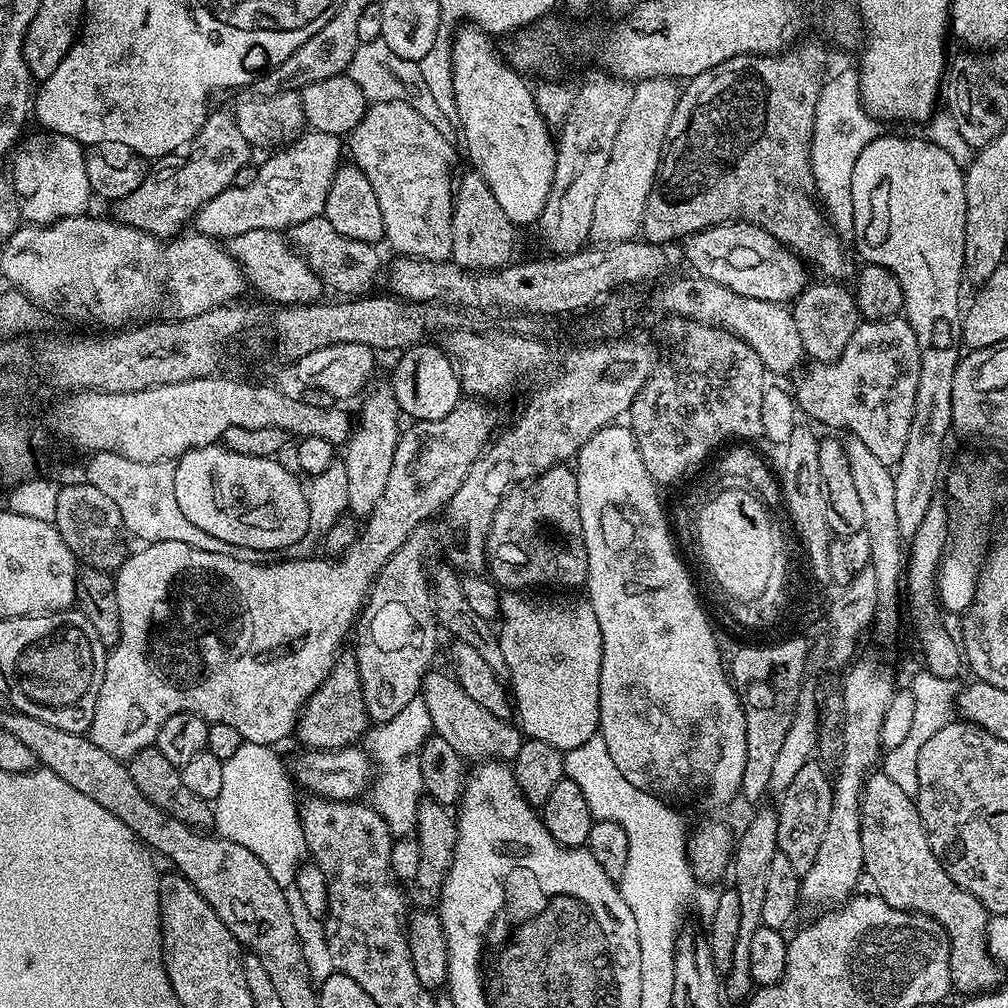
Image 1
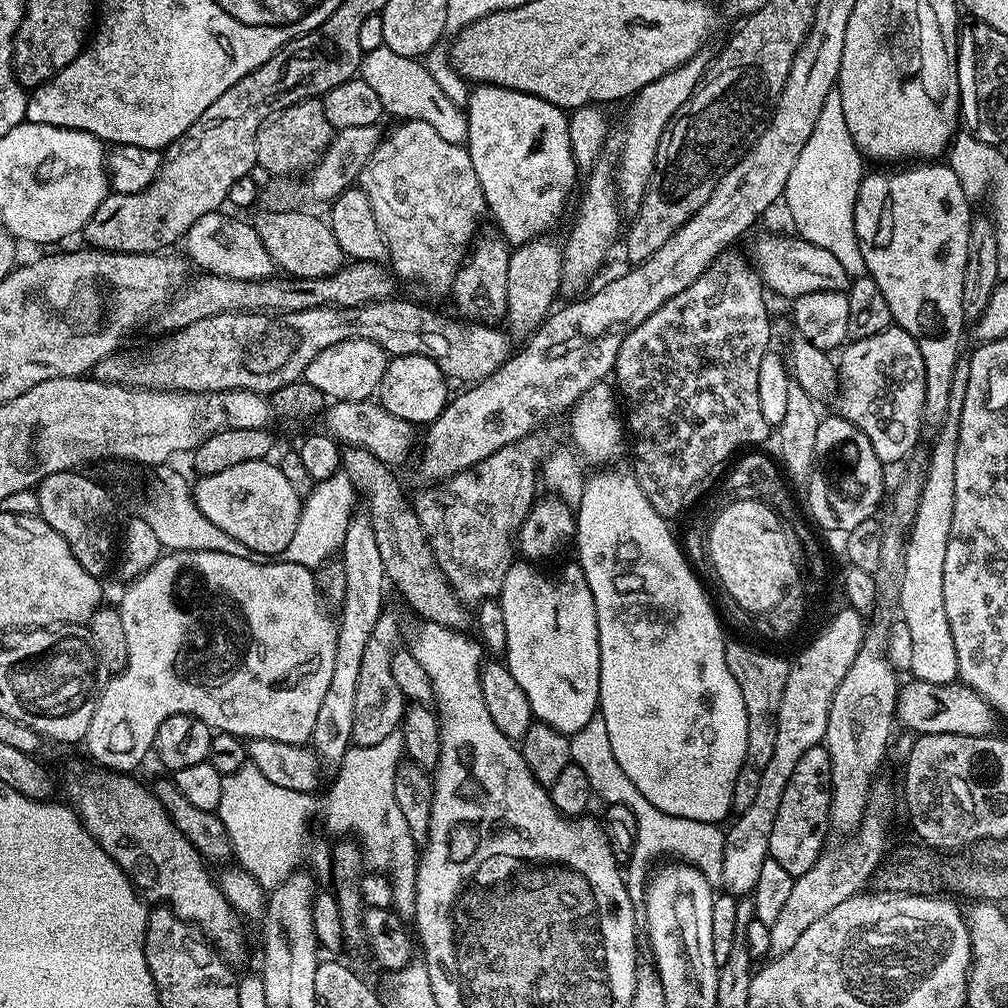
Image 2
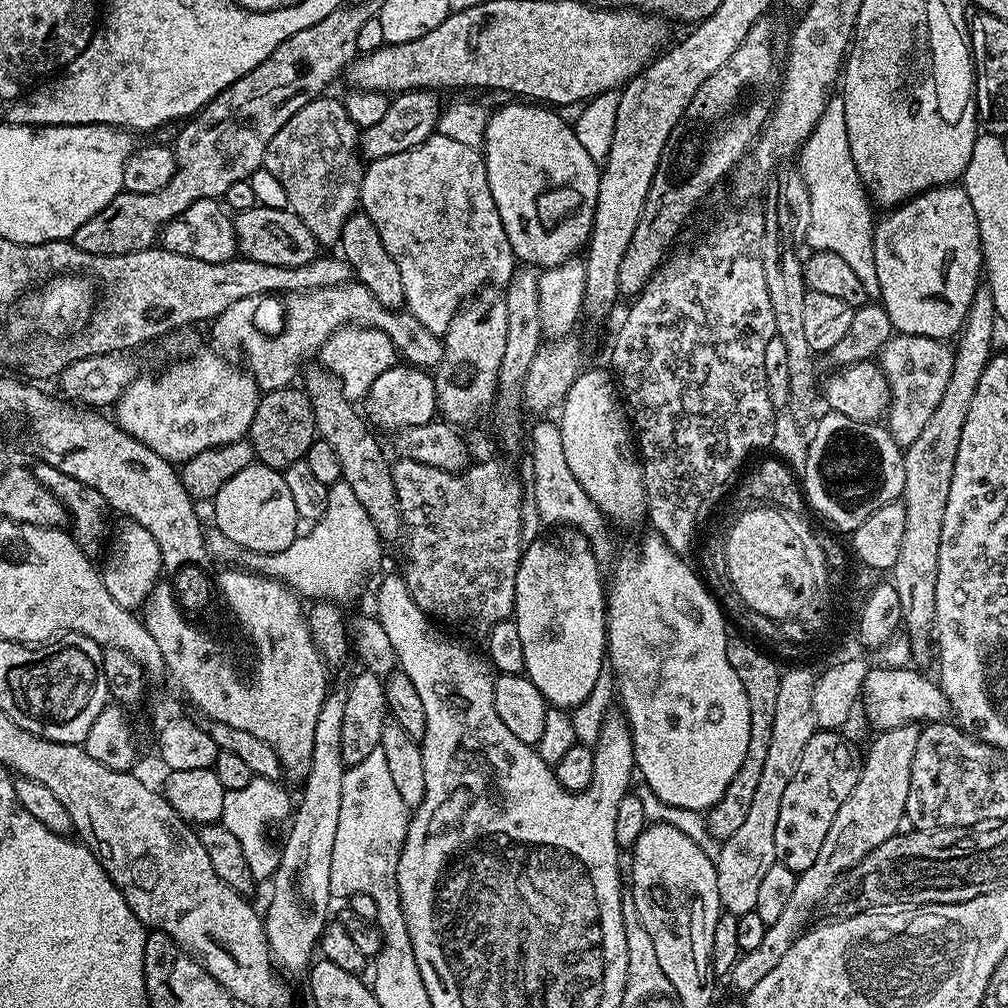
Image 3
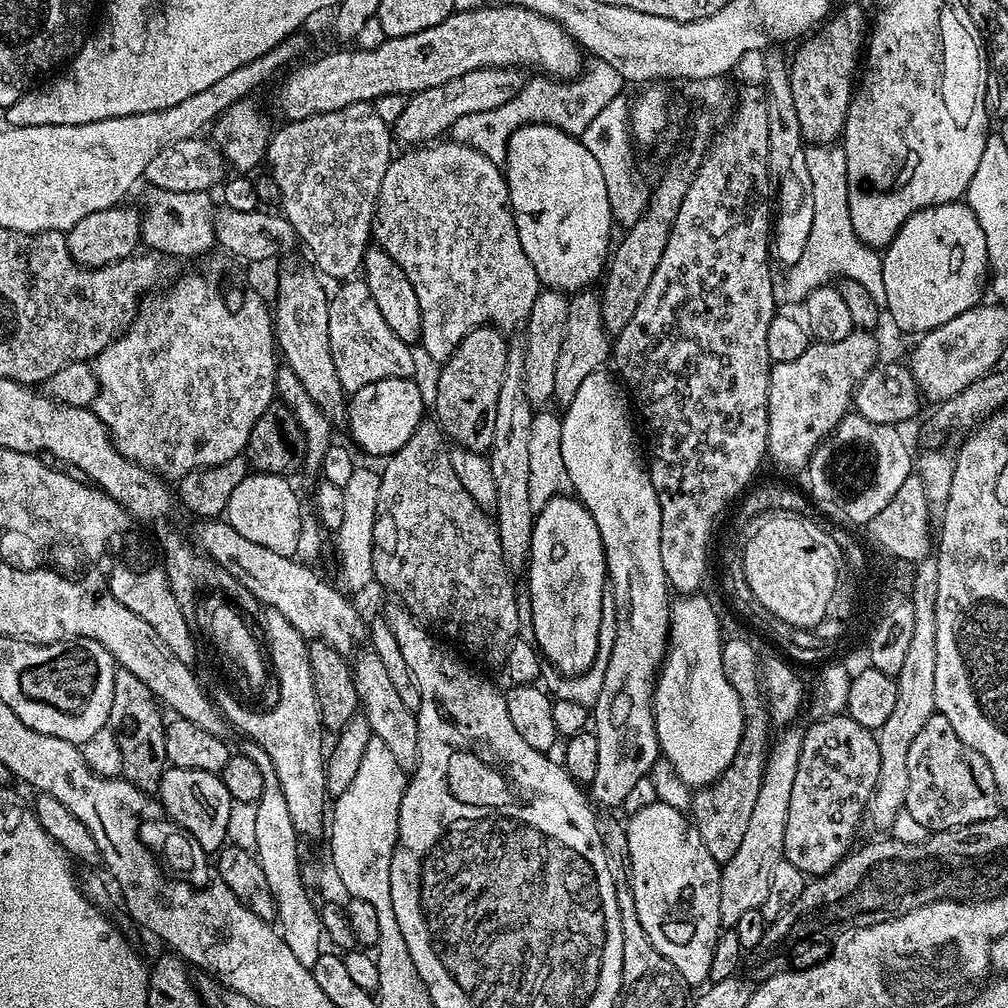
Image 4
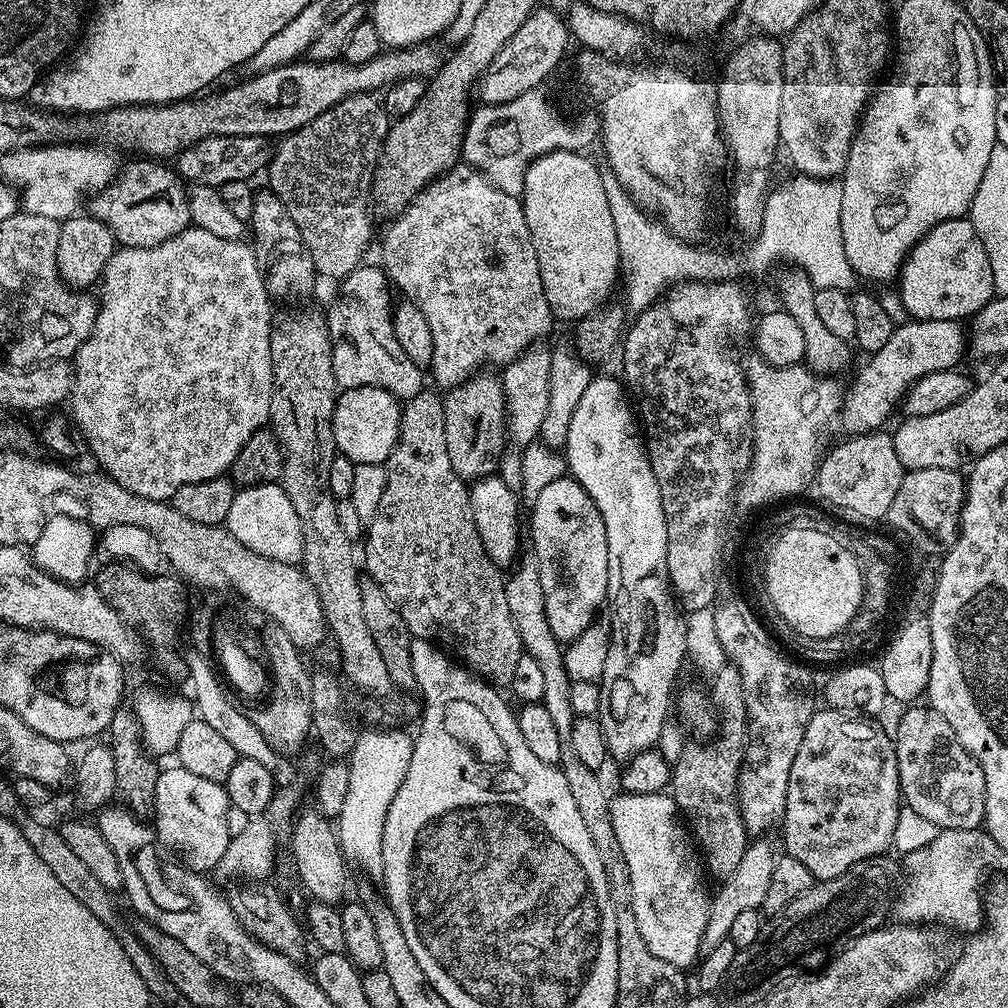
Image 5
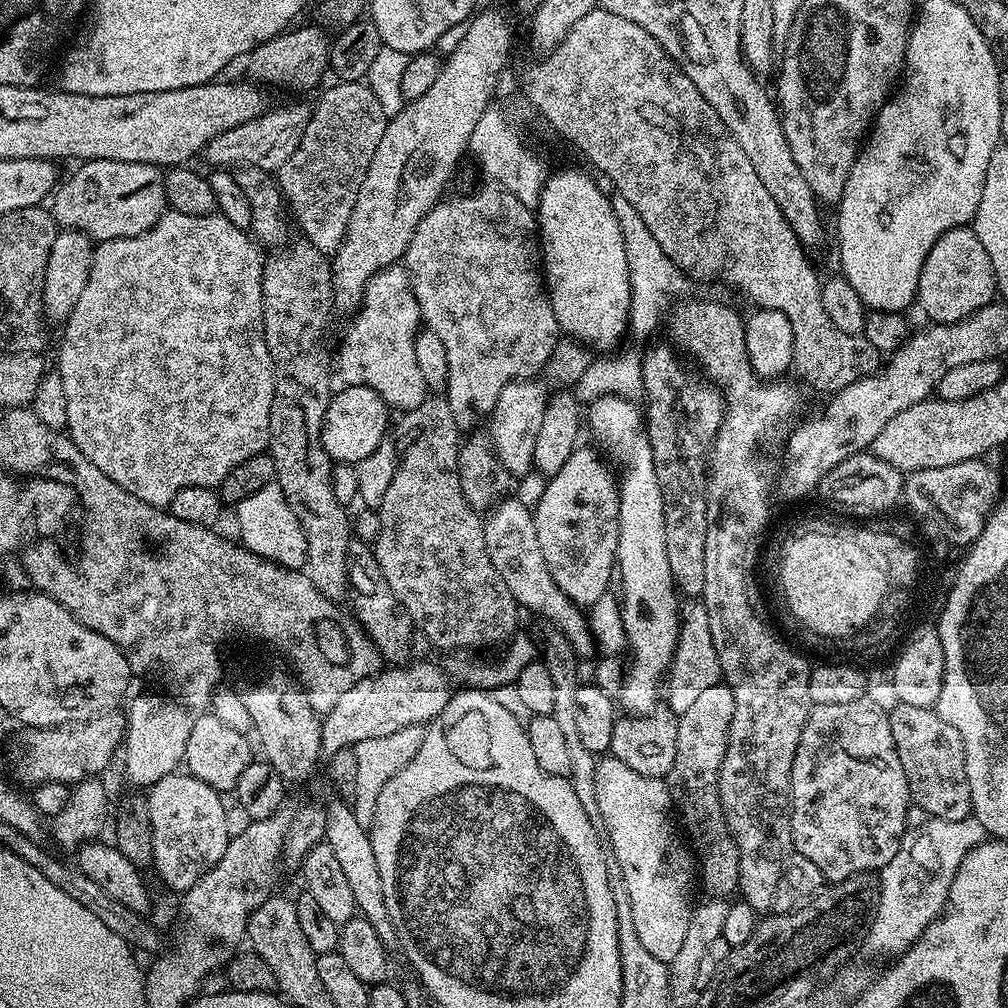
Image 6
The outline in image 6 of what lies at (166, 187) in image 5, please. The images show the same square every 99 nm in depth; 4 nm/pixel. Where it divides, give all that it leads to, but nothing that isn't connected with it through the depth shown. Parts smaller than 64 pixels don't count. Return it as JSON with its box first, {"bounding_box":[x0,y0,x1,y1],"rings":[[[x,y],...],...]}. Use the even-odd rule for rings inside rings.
{"bounding_box":[50,160,168,241],"rings":[[[86,160],[50,197],[52,219],[61,229],[81,232],[92,241],[134,238],[149,232],[168,208],[165,173],[157,165],[117,160]]]}

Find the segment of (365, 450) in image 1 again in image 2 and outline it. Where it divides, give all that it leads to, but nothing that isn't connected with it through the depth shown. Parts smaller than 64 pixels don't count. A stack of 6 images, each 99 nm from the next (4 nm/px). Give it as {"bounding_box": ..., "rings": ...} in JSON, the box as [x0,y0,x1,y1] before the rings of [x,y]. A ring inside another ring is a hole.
{"bounding_box":[310,510,386,766],"rings":[[[356,510],[352,513],[352,521],[350,526],[346,530],[346,538],[344,539],[344,546],[338,553],[338,559],[346,566],[346,598],[342,602],[342,606],[338,610],[338,623],[336,624],[336,649],[334,650],[334,674],[330,678],[330,686],[326,690],[326,694],[322,698],[322,706],[318,710],[318,719],[314,722],[314,730],[312,731],[312,739],[310,741],[310,747],[321,761],[325,765],[332,764],[331,766],[339,765],[340,761],[344,759],[344,756],[348,753],[349,748],[353,747],[352,731],[354,730],[354,697],[358,690],[358,673],[362,666],[362,654],[366,654],[366,642],[372,637],[372,631],[374,626],[378,622],[380,613],[385,611],[386,604],[384,604],[384,584],[386,588],[386,577],[384,575],[384,567],[382,566],[382,554],[378,554],[378,542],[374,542],[374,526],[372,525],[372,519],[369,518],[367,511]]]}

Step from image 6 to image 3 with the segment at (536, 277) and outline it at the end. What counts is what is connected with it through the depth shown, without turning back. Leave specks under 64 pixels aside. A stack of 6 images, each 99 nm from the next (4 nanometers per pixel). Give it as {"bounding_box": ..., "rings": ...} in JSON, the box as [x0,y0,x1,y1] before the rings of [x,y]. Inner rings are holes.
{"bounding_box":[359,134,518,337],"rings":[[[434,134],[429,140],[419,144],[417,148],[402,150],[402,154],[390,154],[386,158],[371,161],[364,168],[364,177],[360,183],[359,207],[362,209],[363,215],[368,216],[370,222],[374,222],[374,226],[382,238],[382,246],[386,246],[386,250],[390,250],[390,258],[394,258],[394,262],[398,262],[398,270],[402,270],[402,290],[404,291],[406,310],[411,316],[418,318],[418,322],[422,322],[422,326],[426,326],[426,330],[430,330],[430,334],[435,336],[443,337],[454,314],[464,305],[465,300],[471,300],[482,288],[508,285],[512,281],[512,275],[518,270],[518,261],[512,252],[510,238],[506,238],[506,230],[502,226],[498,206],[494,206],[494,194],[490,194],[490,182],[486,178],[483,155],[470,146],[462,146],[462,142],[454,142],[454,138]]]}

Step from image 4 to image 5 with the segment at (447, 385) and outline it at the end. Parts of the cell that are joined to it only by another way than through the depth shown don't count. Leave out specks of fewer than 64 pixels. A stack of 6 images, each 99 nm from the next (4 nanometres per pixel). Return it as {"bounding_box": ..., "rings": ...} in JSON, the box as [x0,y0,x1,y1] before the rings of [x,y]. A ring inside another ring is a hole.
{"bounding_box":[442,370,506,482],"rings":[[[488,370],[481,371],[443,393],[442,415],[450,466],[468,482],[493,475],[499,469],[500,460],[506,451],[504,385],[499,375],[491,376],[490,373]]]}

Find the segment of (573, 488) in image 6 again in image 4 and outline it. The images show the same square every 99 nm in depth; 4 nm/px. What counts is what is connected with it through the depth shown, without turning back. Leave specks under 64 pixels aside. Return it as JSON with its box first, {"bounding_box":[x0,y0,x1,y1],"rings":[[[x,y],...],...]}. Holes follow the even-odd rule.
{"bounding_box":[526,494,609,676],"rings":[[[572,494],[560,495],[550,499],[540,512],[535,513],[535,518],[530,556],[528,557],[526,565],[526,573],[528,572],[528,608],[532,611],[532,633],[530,633],[530,636],[541,657],[543,657],[547,663],[549,660],[549,662],[552,663],[549,665],[551,665],[555,671],[566,676],[576,676],[580,672],[585,672],[586,669],[592,665],[594,656],[600,652],[602,648],[602,645],[600,645],[600,623],[603,622],[604,612],[606,612],[606,606],[602,602],[602,596],[603,590],[606,587],[606,581],[609,579],[602,535],[599,533],[596,521],[591,517],[590,510],[587,509],[586,505],[584,505],[580,499],[577,499],[577,497]]]}

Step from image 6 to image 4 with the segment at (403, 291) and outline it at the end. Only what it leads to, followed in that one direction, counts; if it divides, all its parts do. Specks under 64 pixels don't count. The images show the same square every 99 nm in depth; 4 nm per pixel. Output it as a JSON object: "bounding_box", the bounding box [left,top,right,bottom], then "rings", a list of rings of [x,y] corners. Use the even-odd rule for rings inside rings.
{"bounding_box":[328,278,416,394],"rings":[[[349,278],[339,285],[337,292],[331,293],[328,302],[330,314],[330,354],[334,358],[334,370],[338,370],[338,382],[342,382],[345,393],[351,394],[362,390],[370,382],[378,382],[382,378],[415,377],[416,360],[412,357],[413,349],[403,344],[386,326],[382,313],[374,298],[370,298],[370,290],[363,279]]]}

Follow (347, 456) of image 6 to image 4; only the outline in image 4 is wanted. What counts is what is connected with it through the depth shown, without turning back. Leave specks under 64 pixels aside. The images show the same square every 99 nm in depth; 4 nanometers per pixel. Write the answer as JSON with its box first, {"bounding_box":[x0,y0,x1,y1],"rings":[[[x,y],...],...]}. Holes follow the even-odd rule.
{"bounding_box":[346,378,424,458],"rings":[[[382,378],[378,382],[370,382],[362,386],[362,390],[351,393],[346,404],[346,429],[352,435],[351,443],[357,449],[361,448],[368,456],[380,456],[387,458],[393,456],[406,442],[410,442],[417,435],[416,427],[420,424],[420,419],[424,416],[424,396],[420,393],[420,388],[416,385],[415,379],[409,378]]]}

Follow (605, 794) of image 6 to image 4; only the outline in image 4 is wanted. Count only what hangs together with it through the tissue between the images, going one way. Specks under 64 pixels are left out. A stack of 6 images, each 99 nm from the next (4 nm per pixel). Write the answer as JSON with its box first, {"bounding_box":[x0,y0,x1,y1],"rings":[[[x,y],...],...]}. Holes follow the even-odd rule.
{"bounding_box":[627,803,722,985],"rings":[[[671,803],[651,804],[627,819],[638,922],[642,922],[642,930],[654,942],[654,950],[682,974],[685,984],[703,985],[708,980],[714,946],[722,931],[718,910],[721,865],[710,858],[710,850],[706,850],[691,819]]]}

